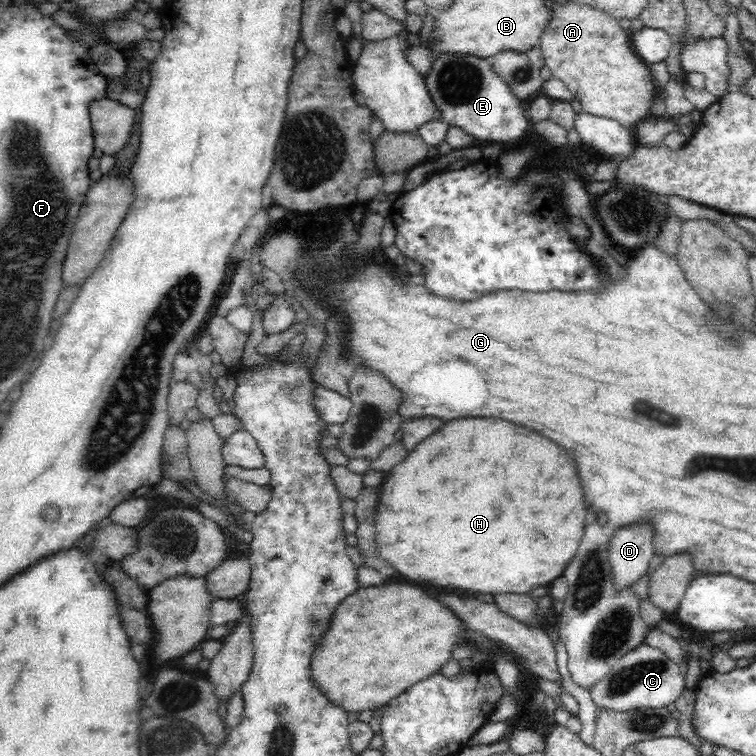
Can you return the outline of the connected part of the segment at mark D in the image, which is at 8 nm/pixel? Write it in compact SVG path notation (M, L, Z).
M632 524L610 533L609 563L613 589L624 590L640 580L654 553L653 532L647 524Z

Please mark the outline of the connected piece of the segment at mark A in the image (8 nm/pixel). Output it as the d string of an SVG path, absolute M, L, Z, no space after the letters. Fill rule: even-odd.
M552 2L552 20L547 22L541 32L539 45L552 76L564 82L573 98L581 102L585 113L615 120L633 130L644 117L648 116L652 101L656 100L657 89L649 67L634 53L630 35L631 32L622 29L615 18L588 3Z

